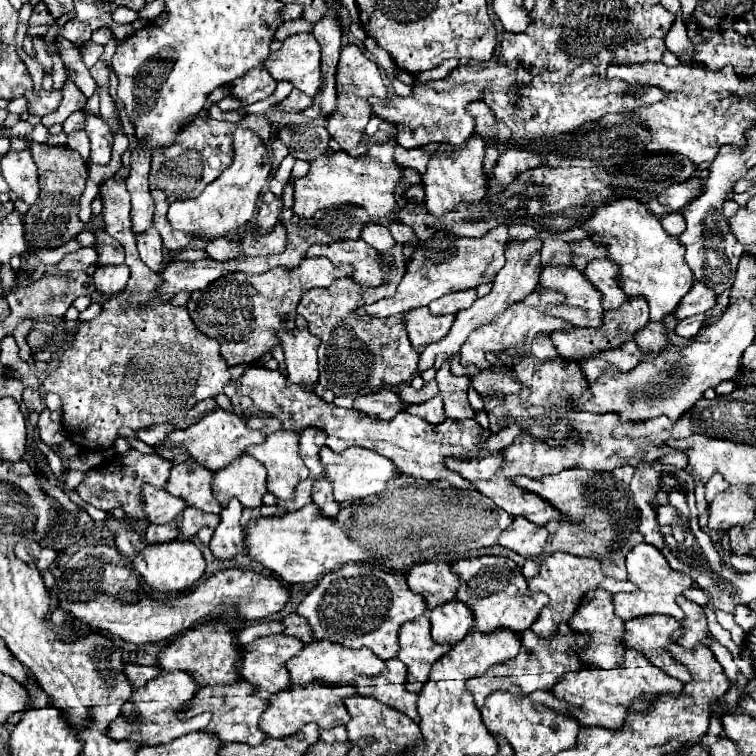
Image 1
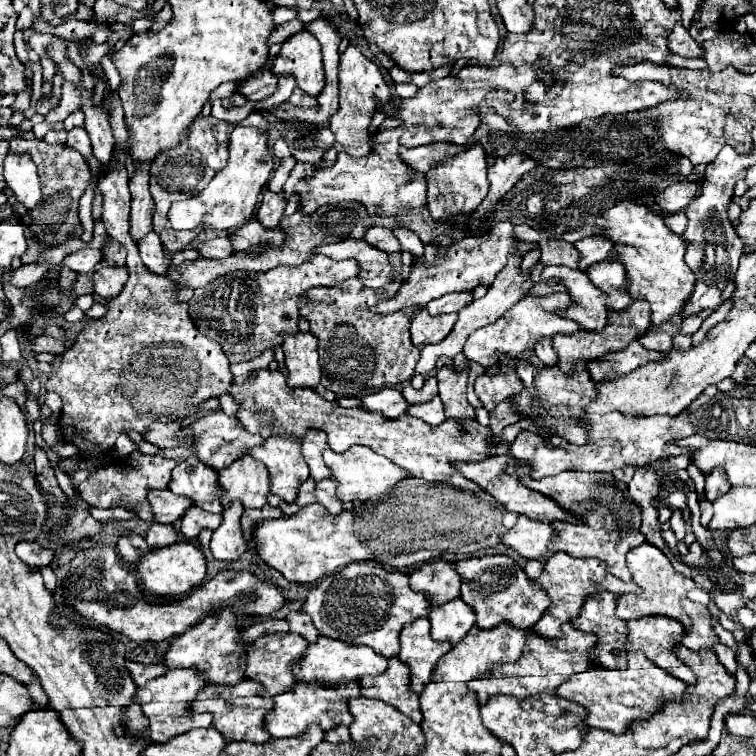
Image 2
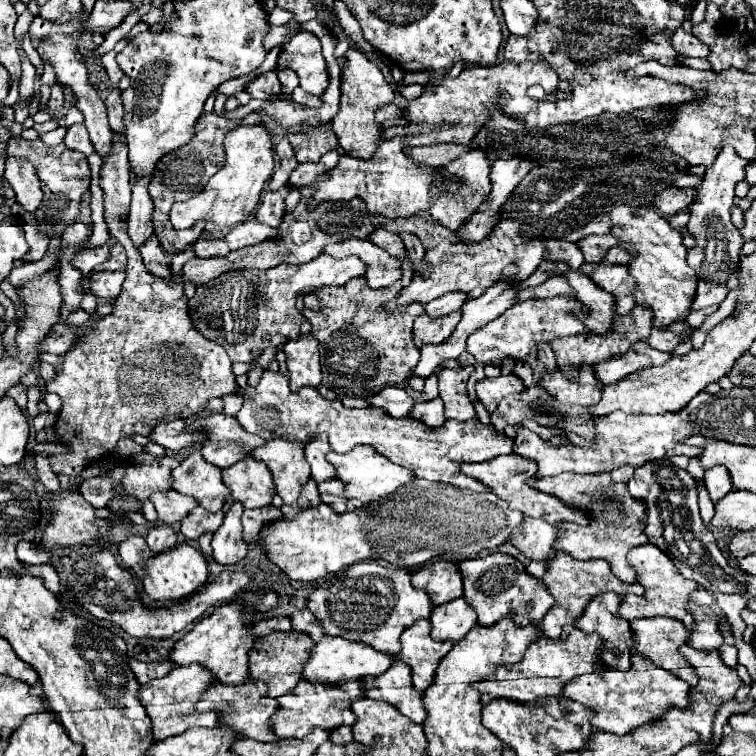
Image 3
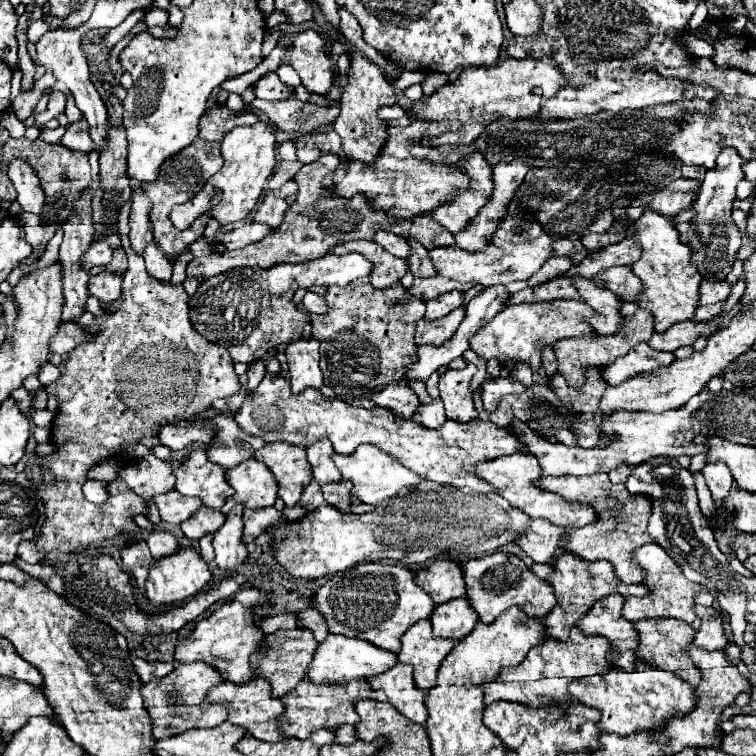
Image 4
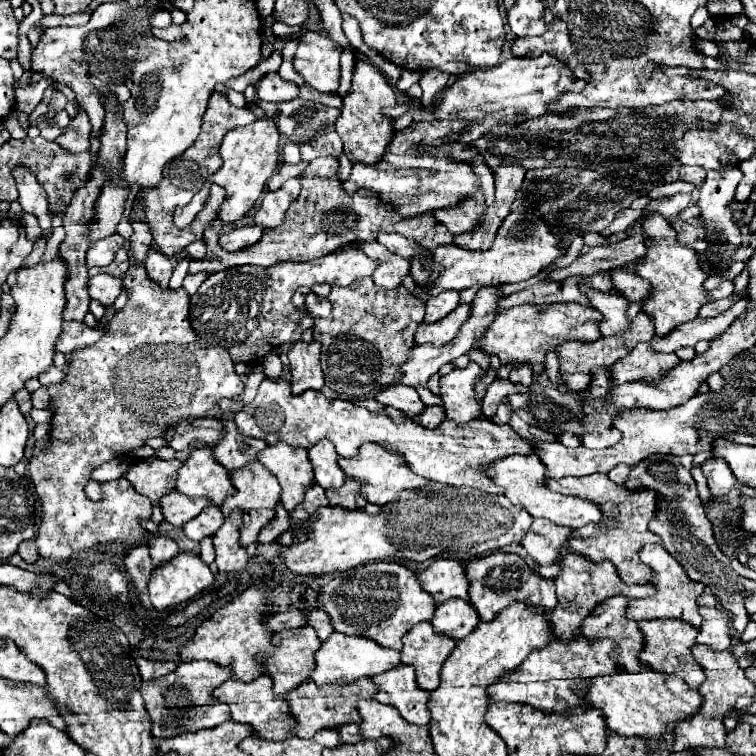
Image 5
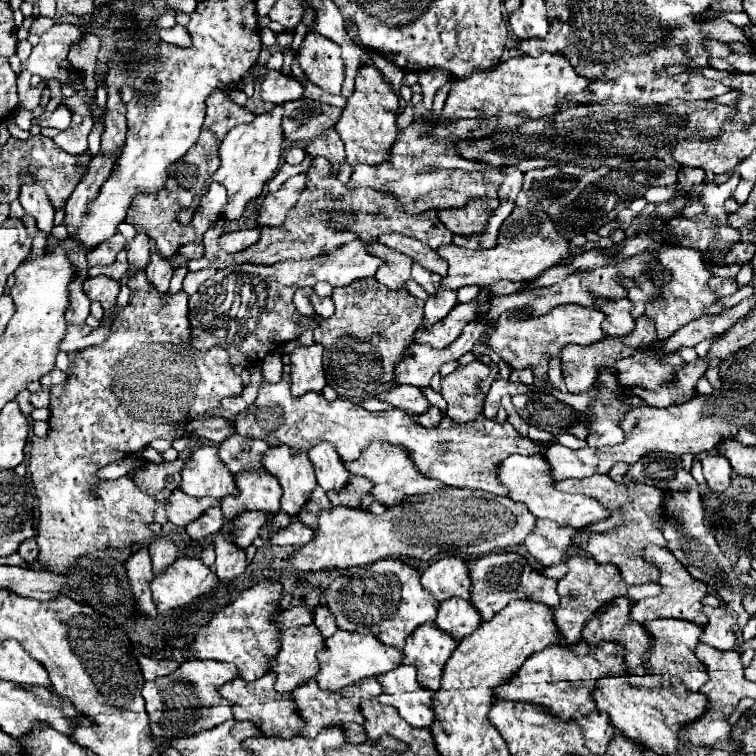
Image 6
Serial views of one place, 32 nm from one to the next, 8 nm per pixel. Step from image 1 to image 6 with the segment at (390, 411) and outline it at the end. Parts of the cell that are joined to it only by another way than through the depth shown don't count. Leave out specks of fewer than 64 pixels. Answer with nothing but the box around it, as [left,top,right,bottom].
[380,386,432,414]

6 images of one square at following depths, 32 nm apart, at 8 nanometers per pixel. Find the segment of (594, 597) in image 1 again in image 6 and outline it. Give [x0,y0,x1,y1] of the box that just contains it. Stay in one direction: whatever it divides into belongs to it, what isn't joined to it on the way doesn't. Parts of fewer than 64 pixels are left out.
[582,596,652,674]

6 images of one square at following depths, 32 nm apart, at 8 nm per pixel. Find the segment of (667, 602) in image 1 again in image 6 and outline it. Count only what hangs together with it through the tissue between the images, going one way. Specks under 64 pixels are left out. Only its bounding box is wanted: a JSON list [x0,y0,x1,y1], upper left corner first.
[632,544,708,624]

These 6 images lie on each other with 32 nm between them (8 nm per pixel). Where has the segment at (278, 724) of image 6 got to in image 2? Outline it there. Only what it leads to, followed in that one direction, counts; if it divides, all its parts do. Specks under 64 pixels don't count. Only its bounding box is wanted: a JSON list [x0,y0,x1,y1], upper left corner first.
[192,680,272,744]

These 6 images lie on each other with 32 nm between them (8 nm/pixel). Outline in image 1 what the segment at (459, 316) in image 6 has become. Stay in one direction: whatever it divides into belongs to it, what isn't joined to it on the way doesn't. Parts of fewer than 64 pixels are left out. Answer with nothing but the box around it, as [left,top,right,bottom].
[406,308,456,348]

